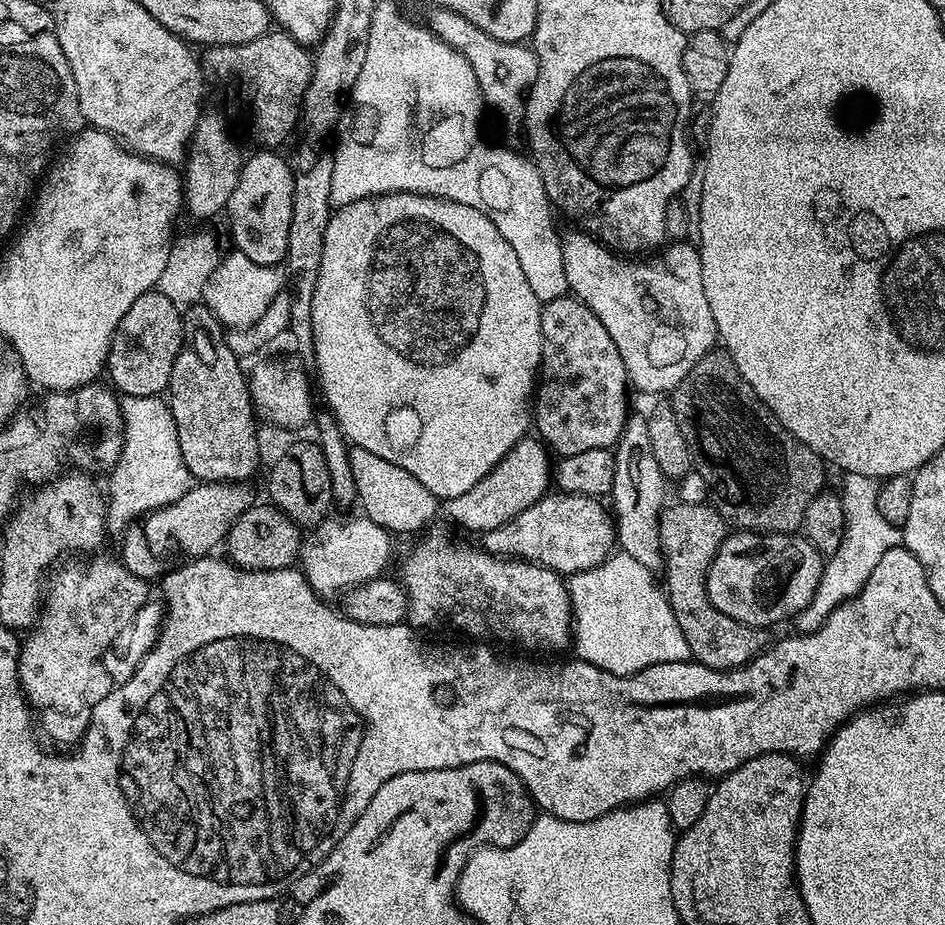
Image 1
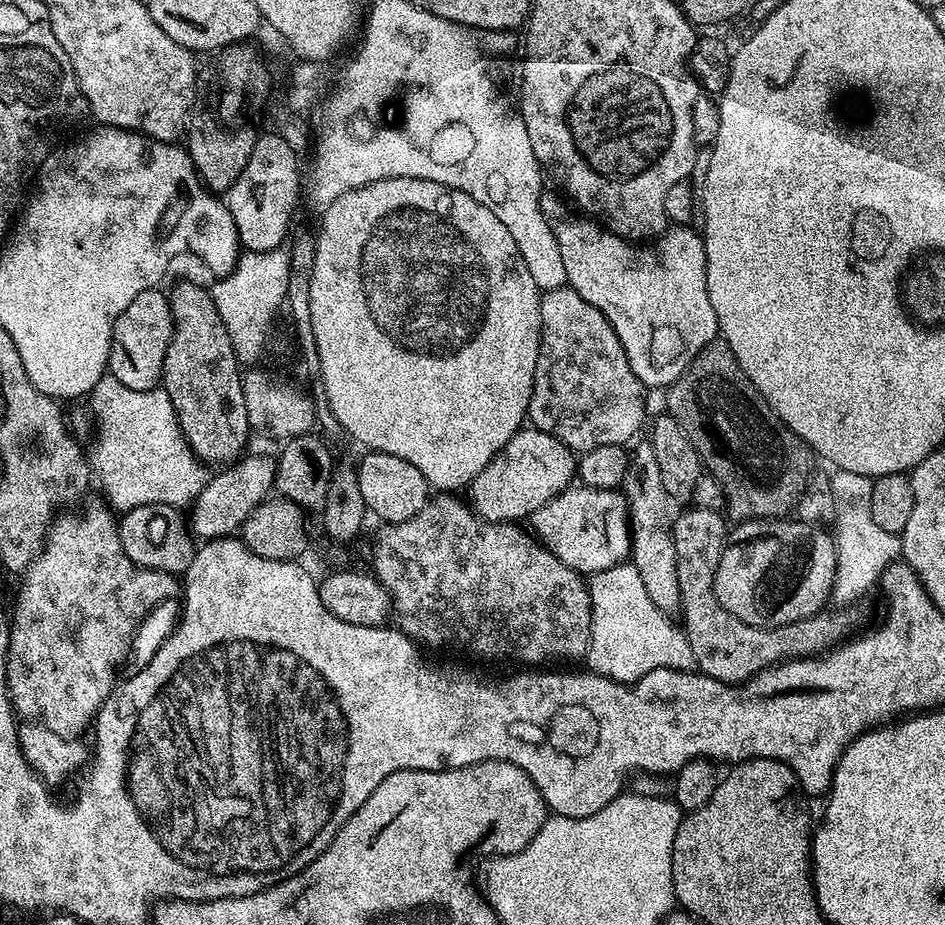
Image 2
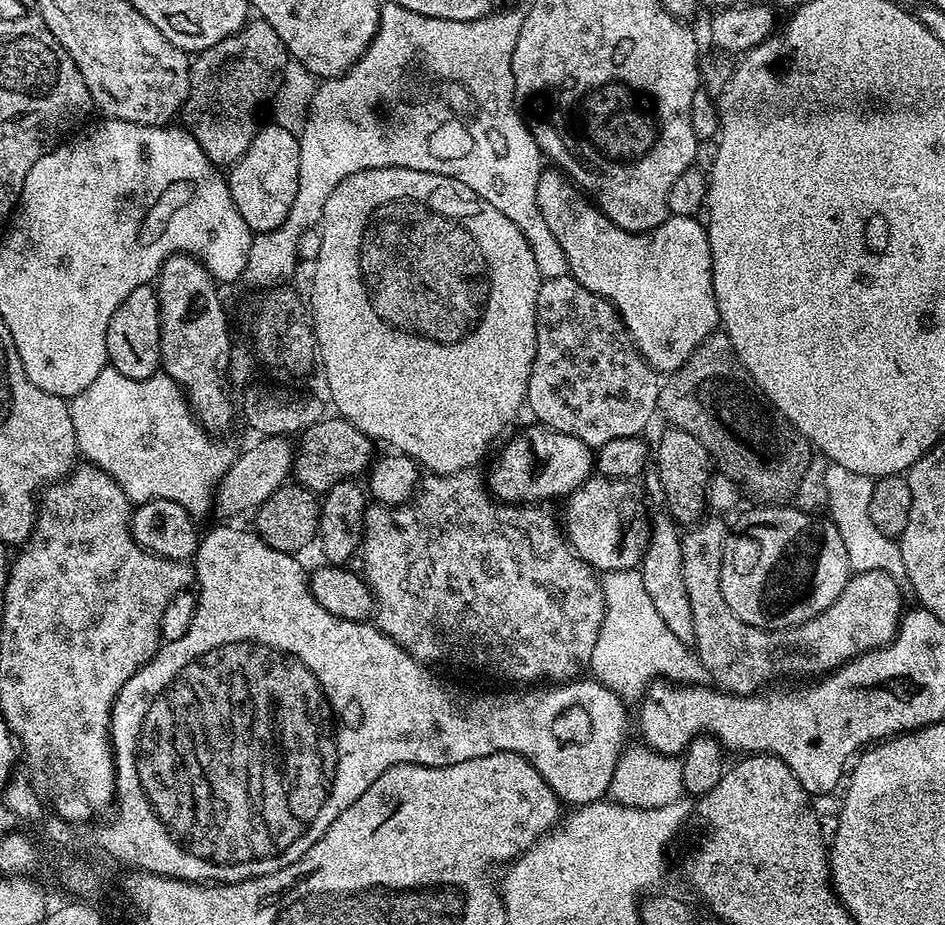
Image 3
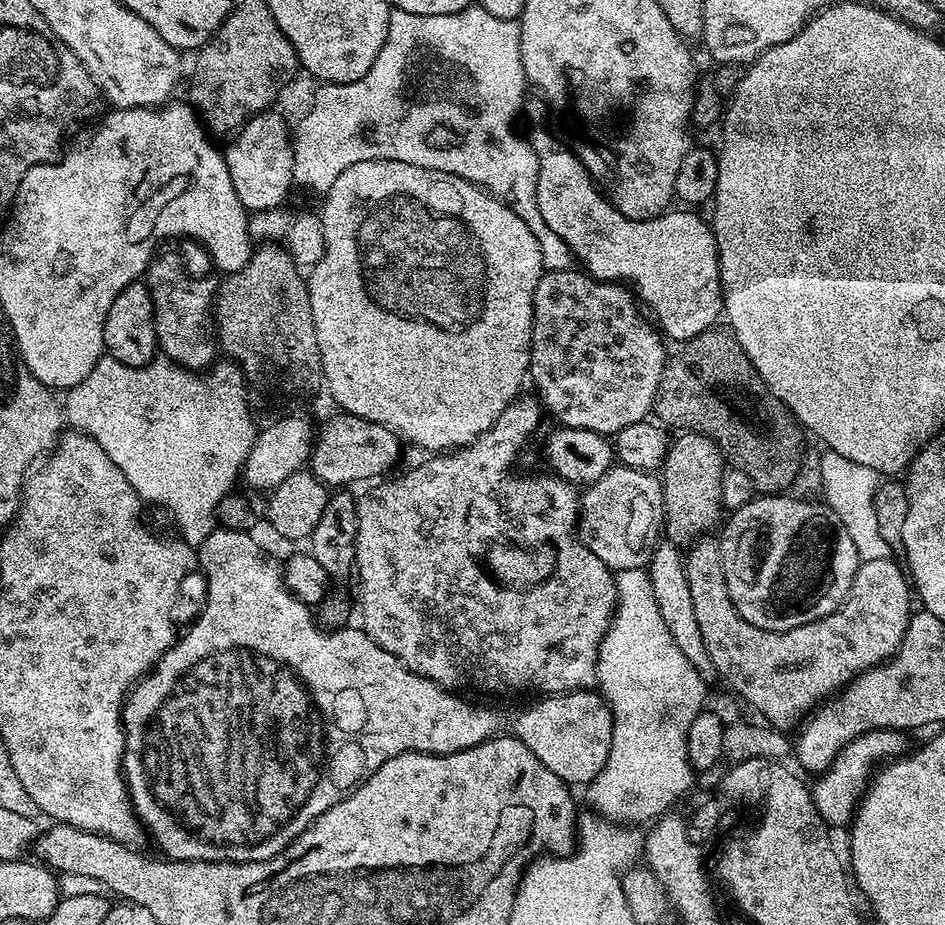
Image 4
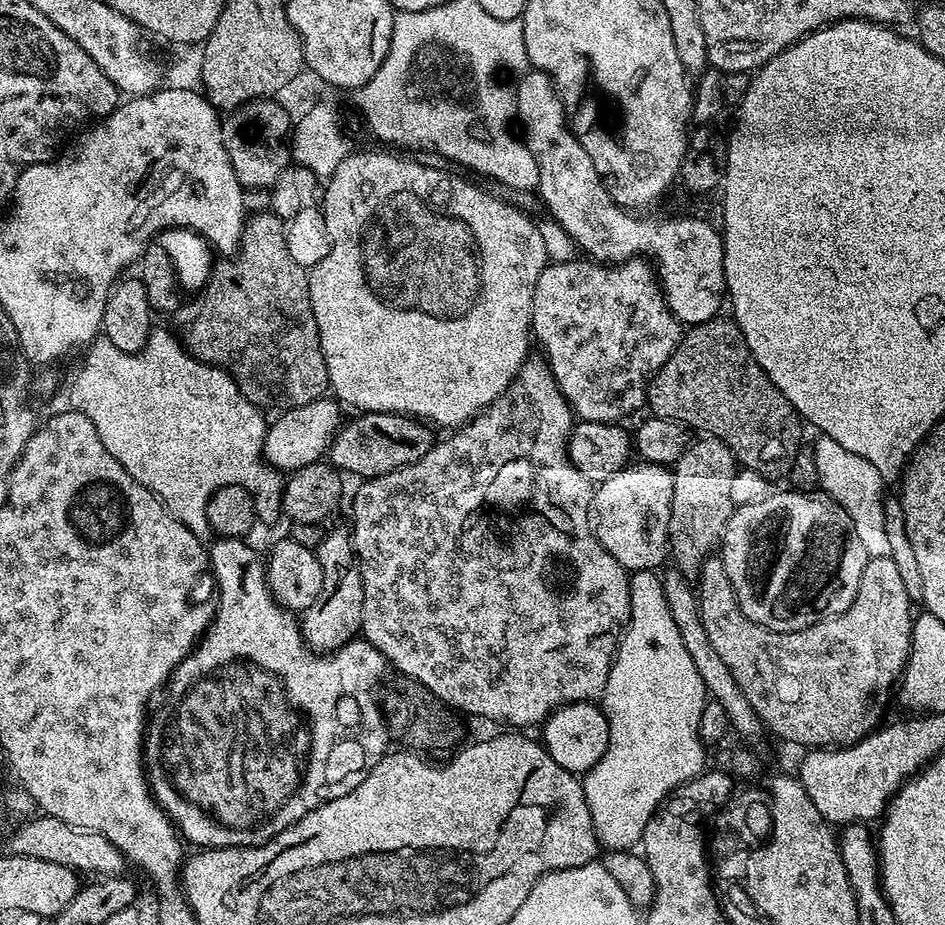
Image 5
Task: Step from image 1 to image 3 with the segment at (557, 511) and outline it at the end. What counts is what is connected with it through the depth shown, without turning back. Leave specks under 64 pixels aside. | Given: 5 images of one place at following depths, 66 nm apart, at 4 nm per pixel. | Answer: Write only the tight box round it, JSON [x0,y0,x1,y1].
[562,474,650,573]

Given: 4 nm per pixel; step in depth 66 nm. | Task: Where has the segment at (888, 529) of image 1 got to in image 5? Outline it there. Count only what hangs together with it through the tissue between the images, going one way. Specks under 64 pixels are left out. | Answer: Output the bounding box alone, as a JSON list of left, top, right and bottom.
[812,434,890,557]

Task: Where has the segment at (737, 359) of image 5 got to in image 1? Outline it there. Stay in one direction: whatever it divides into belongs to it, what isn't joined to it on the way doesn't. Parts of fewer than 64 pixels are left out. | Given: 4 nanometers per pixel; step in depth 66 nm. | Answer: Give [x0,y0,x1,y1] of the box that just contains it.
[670,354,825,534]

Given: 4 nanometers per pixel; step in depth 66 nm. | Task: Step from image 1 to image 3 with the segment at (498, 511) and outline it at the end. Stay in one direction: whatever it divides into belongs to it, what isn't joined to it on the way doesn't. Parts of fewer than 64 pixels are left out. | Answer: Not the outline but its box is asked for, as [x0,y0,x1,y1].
[486,426,594,504]

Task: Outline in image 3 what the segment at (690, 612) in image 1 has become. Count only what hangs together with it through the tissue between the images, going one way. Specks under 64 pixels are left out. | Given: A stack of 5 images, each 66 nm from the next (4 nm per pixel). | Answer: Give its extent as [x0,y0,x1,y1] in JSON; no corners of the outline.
[682,518,906,696]

